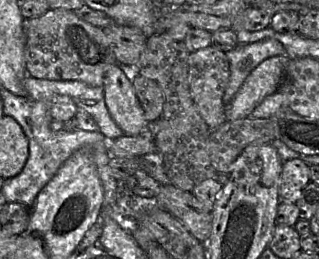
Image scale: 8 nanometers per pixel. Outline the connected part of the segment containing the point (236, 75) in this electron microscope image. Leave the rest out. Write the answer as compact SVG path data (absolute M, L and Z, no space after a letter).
M269 38L249 44L237 44L226 55L230 63L230 77L223 101L227 105L261 62L274 56L286 56L286 50L278 40Z

